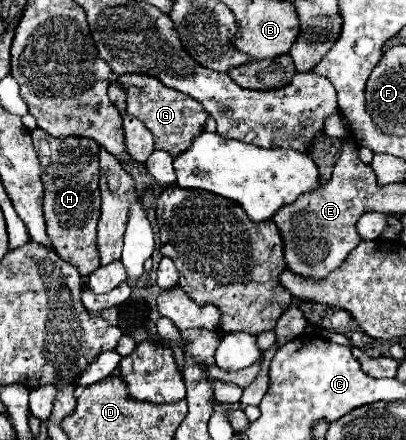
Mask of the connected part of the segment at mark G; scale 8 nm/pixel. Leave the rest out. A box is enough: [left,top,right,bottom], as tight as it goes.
[116,74,208,158]

